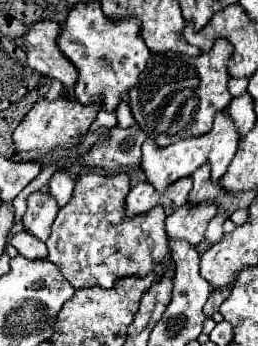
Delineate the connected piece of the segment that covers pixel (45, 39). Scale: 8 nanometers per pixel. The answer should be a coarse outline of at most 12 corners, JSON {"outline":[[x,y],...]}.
{"outline":[[32,24],[20,40],[28,66],[72,88],[78,70],[56,48],[60,26]]}

